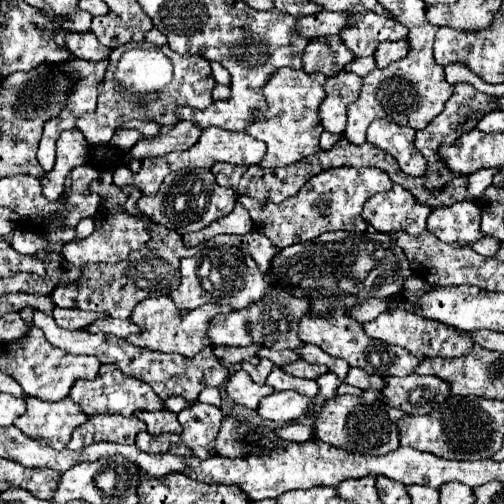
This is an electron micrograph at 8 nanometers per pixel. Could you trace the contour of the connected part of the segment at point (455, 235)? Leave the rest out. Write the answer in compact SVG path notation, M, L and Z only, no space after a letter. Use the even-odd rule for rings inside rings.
M456 202L452 206L434 208L426 228L442 242L462 240L472 244L484 236L480 232L480 208L474 202Z

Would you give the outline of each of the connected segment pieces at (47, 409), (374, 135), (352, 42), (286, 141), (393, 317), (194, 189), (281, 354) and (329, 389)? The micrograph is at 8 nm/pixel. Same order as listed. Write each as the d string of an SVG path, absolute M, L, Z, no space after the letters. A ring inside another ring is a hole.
M26 396L26 412L14 420L14 426L28 438L44 440L50 448L62 450L76 426L84 424L88 416L70 400L46 402Z
M374 120L368 128L368 142L392 154L408 176L422 176L426 172L426 160L414 146L416 130L398 126L388 120Z
M364 8L352 12L352 20L356 24L352 28L344 28L344 32L338 36L354 56L372 56L380 42L404 40L408 34L406 26L402 26L398 20L378 16L374 12L364 12Z
M278 68L272 80L264 84L264 100L268 104L268 110L260 116L260 120L252 120L246 130L250 136L266 144L266 154L260 162L262 168L288 166L320 150L318 138L324 128L318 118L318 106L326 96L324 82L326 76L306 76L306 72L302 70Z
M396 308L396 312L388 310L388 312L380 314L376 320L366 322L364 330L366 330L366 334L370 338L376 338L376 340L382 340L382 342L406 348L408 352L412 352L420 360L424 360L424 358L436 358L436 356L458 358L458 356L468 354L472 350L472 346L474 346L470 334L454 330L450 326L446 328L440 322L432 322L432 320L420 318L420 316L416 316L416 314L412 314L412 312L404 310L404 308Z
M194 168L194 170L172 172L162 182L160 190L154 196L142 196L138 200L138 210L144 216L148 216L152 222L166 226L168 230L174 230L176 234L182 236L182 234L206 228L218 218L224 218L226 214L230 214L234 204L236 204L236 192L232 188L218 186L210 170Z
M266 348L266 350L268 350L268 354L264 354L264 358L272 360L276 366L284 366L284 364L296 362L300 358L294 350L272 350L272 348Z
M326 372L324 376L318 376L316 382L318 382L318 386L320 386L320 392L318 392L318 394L320 394L324 400L330 400L330 398L340 396L340 394L354 394L354 396L360 396L360 394L362 394L360 388L348 386L346 382L338 380L338 376L332 374L332 372Z

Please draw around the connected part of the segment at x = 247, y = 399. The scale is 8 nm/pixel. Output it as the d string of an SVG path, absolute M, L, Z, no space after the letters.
M238 370L234 372L228 382L226 382L226 394L240 406L246 406L246 408L252 408L256 410L260 400L268 394L272 394L274 390L270 386L260 386L256 384L244 370Z

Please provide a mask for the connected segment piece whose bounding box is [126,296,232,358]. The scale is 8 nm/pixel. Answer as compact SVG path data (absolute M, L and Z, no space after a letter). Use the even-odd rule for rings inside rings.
M170 296L148 298L148 300L142 300L130 316L130 320L134 324L138 324L142 328L142 332L136 336L130 336L126 340L130 344L142 346L142 348L150 348L150 350L158 350L158 352L176 352L186 358L192 358L200 350L204 350L204 346L208 346L208 336L206 336L208 320L212 320L212 316L216 316L218 312L232 312L232 308L218 306L218 304L204 304L182 316Z

